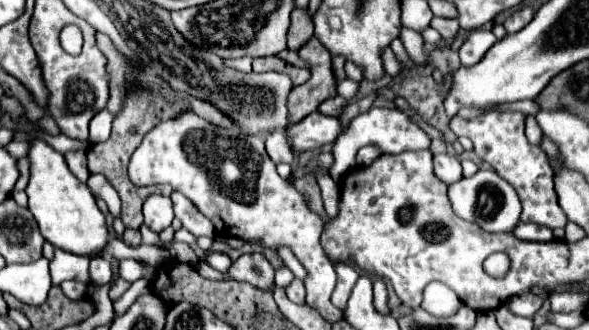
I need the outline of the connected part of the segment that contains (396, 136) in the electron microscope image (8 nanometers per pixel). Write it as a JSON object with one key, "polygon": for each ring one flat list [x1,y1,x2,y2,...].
{"polygon":[[373,106,367,112,355,116,351,120,351,124,343,130,343,134,337,138,335,148,333,148,335,164,331,168,331,178,335,182,339,182,351,168,355,168,355,156,363,146,377,146,381,150,381,154,399,154,405,150,429,148,429,138,403,112,399,112,395,108,375,108]]}

